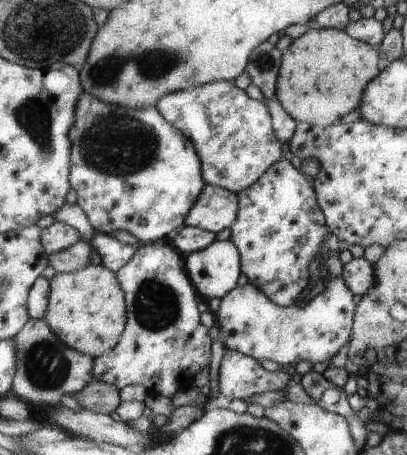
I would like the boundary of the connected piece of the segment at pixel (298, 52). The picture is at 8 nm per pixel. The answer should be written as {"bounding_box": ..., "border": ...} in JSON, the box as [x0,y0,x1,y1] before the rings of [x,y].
{"bounding_box":[276,28,381,126],"border":[[[336,28],[306,30],[300,37],[294,39],[292,45],[286,48],[286,52],[283,52],[276,97],[284,110],[298,122],[306,122],[313,126],[330,126],[339,123],[346,114],[360,107],[364,90],[372,80],[376,79],[376,76],[381,74],[378,66],[380,58],[378,48],[353,38],[348,32]]]}

